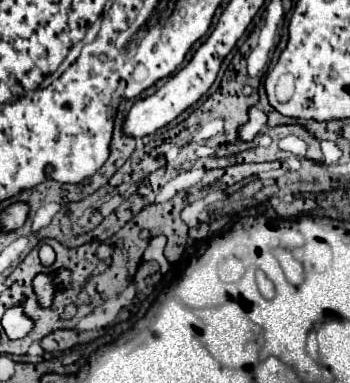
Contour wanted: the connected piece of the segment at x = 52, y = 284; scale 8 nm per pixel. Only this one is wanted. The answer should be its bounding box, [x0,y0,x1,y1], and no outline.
[32,270,64,308]

